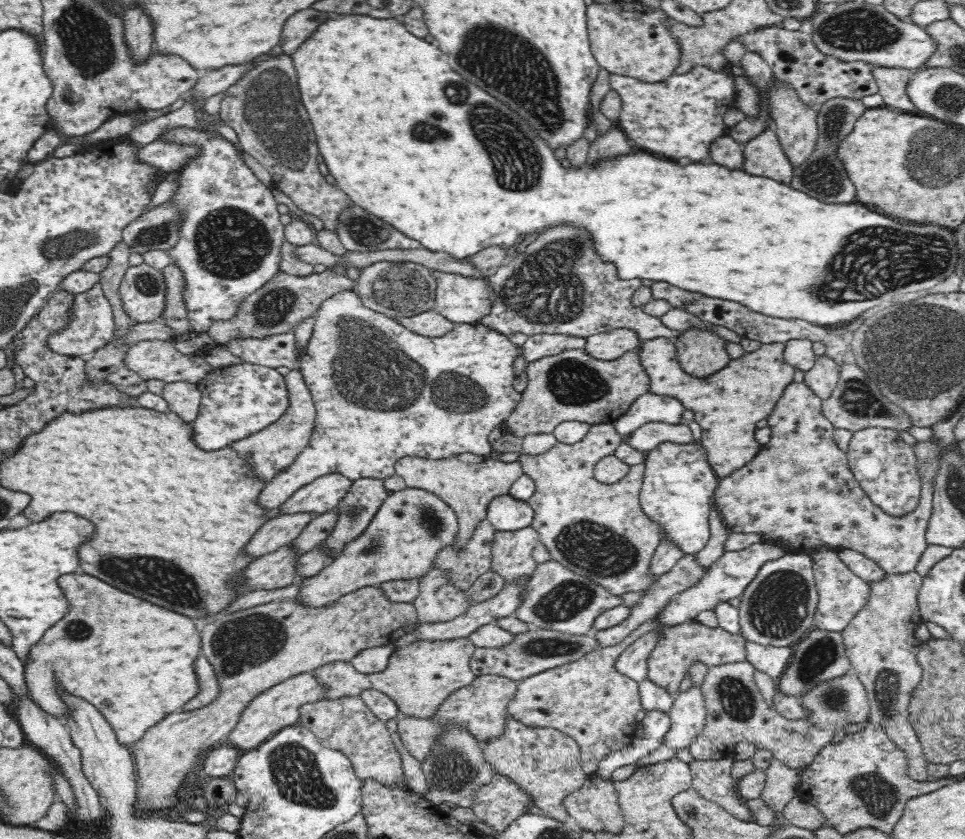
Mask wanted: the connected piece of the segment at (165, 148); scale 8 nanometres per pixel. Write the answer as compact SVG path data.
M152 142L135 150L135 160L173 175L183 164L195 155L193 146L176 146L171 143Z

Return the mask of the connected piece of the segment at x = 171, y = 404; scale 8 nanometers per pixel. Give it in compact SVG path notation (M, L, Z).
M186 381L165 383L164 390L160 395L167 402L168 410L177 414L183 422L192 424L196 420L201 403L201 392L196 384Z

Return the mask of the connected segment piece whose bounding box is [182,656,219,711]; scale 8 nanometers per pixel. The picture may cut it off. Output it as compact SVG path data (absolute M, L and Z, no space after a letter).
M198 656L194 660L194 674L198 682L198 692L187 703L184 703L182 710L193 711L210 704L219 695L218 683L213 671L213 666L204 656Z

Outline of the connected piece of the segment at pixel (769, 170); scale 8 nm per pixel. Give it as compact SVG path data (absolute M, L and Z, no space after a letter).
M769 125L764 132L742 144L744 164L742 168L754 176L768 176L776 182L790 184L793 166L781 148L774 127Z

